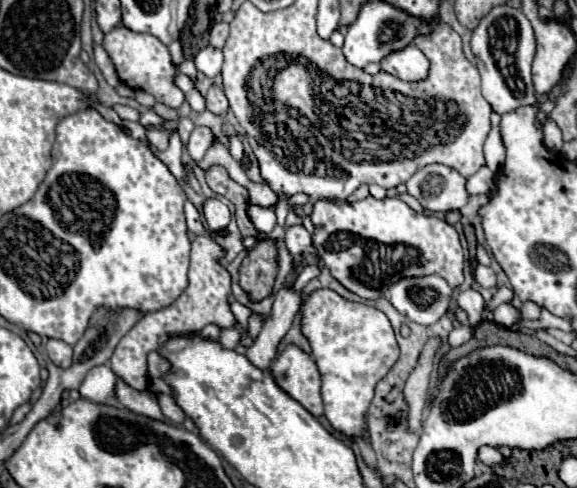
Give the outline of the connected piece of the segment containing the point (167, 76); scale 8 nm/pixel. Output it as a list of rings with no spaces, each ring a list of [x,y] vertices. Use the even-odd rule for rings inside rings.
[[[117,26],[109,34],[105,34],[103,46],[105,46],[107,54],[111,56],[121,82],[125,82],[133,90],[145,90],[145,92],[153,94],[157,98],[157,102],[161,102],[169,108],[177,108],[183,104],[185,94],[177,86],[173,86],[173,76],[177,70],[171,62],[169,48],[161,46],[161,42],[157,42],[157,38],[153,38],[151,34],[133,34],[131,30],[125,30],[125,26]]]

